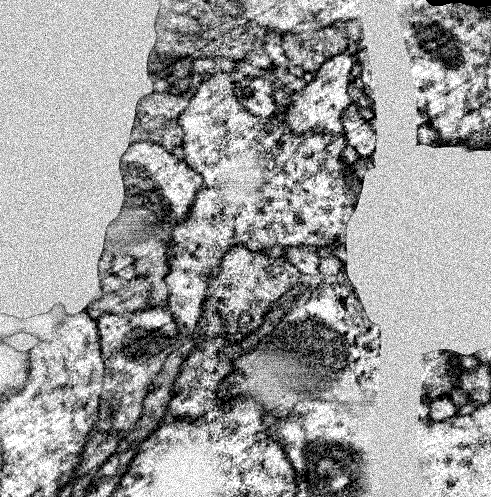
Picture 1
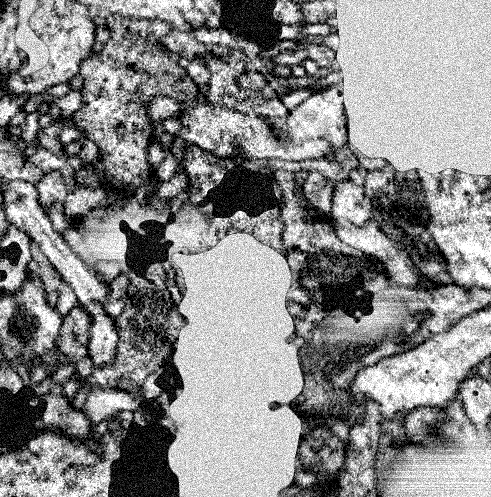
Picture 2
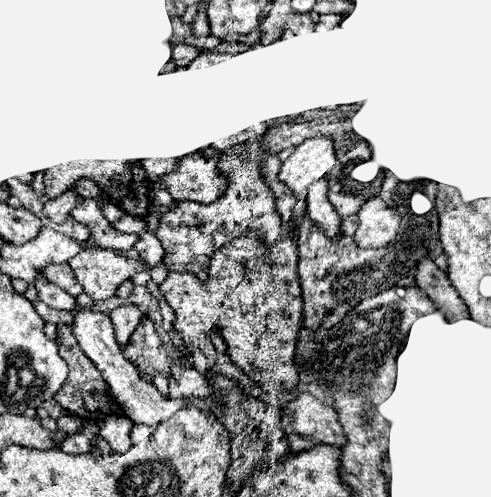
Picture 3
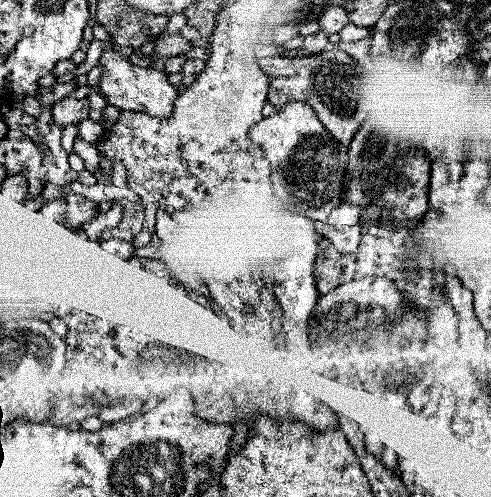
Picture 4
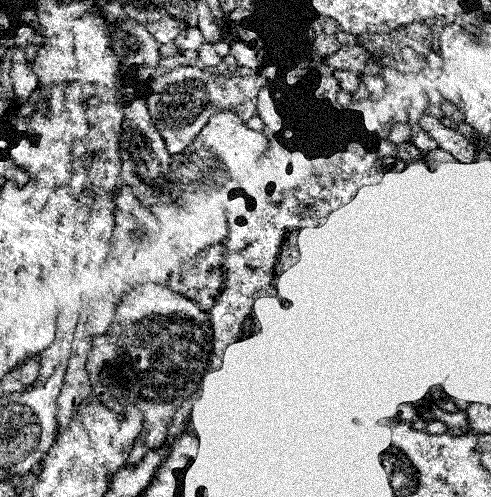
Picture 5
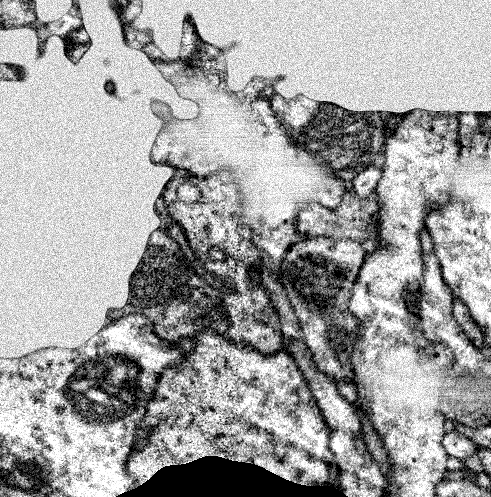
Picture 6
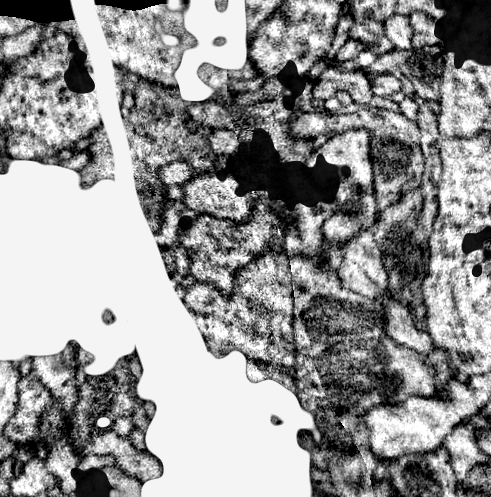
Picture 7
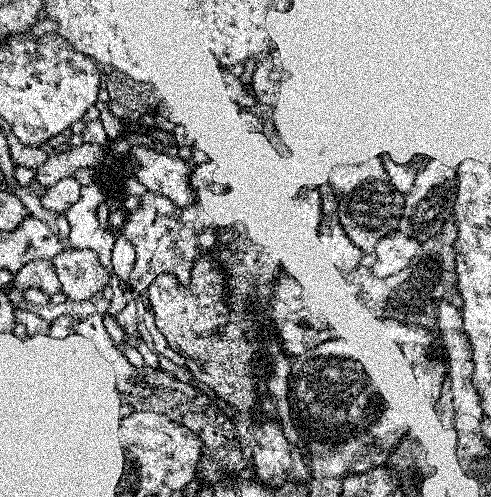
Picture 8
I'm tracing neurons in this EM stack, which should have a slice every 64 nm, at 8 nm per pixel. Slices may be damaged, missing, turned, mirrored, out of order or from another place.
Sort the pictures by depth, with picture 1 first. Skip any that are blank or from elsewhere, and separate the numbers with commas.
1, 6, 4, 5, 8, 3, 7, 2

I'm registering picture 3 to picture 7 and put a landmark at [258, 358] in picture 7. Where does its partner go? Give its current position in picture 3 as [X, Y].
[263, 309]

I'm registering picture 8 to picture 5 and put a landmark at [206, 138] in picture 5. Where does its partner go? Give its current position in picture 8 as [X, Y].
[373, 168]

